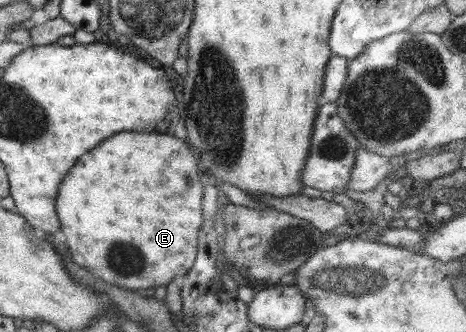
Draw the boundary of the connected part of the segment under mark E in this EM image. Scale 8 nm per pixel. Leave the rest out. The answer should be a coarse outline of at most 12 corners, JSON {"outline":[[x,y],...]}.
{"outline":[[116,133],[55,197],[72,262],[132,291],[197,255],[198,159]]}

